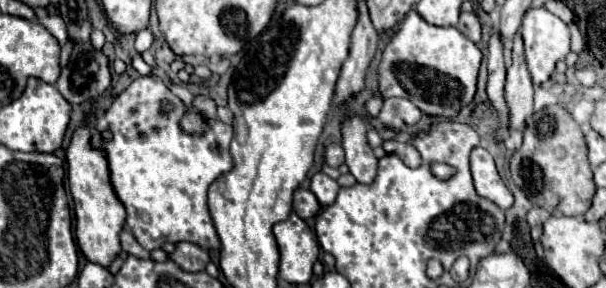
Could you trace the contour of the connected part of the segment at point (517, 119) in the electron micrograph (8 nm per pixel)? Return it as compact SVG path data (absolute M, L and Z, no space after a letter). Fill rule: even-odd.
M521 33L515 35L515 43L513 43L513 65L507 69L505 99L509 103L511 131L515 131L525 125L527 117L533 115L533 83L525 63Z

